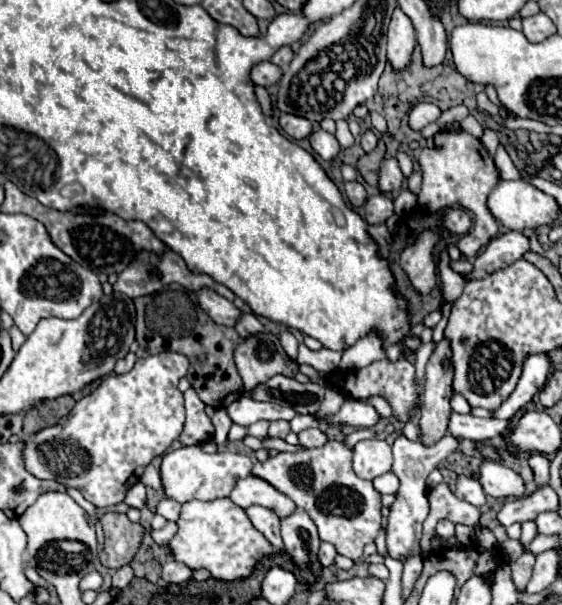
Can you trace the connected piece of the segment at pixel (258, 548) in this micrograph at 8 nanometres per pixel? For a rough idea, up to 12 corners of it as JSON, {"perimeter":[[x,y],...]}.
{"perimeter":[[228,497],[182,505],[164,545],[214,579],[248,577],[274,549]]}

